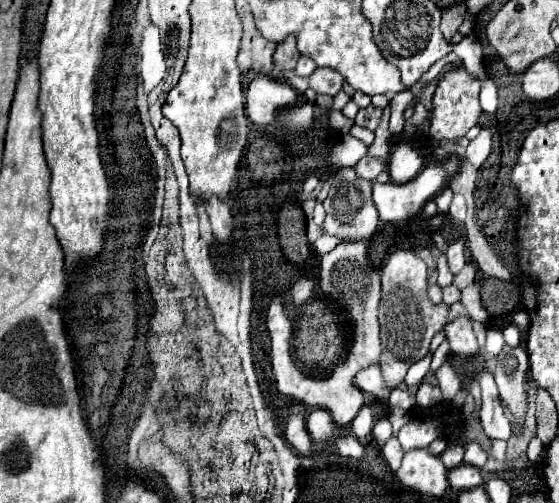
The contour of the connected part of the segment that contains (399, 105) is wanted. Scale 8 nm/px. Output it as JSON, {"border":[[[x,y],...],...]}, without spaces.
{"border":[[[410,89],[406,91],[400,91],[392,101],[390,101],[390,133],[392,135],[398,135],[402,133],[402,127],[404,127],[404,111],[406,107],[412,103],[414,95]]]}

